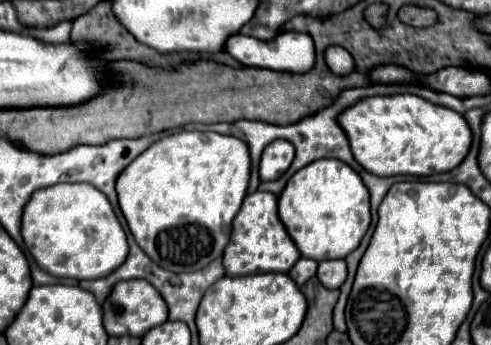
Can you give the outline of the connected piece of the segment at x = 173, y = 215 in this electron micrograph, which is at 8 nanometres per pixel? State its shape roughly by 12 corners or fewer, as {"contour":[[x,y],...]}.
{"contour":[[168,135],[118,177],[136,243],[172,273],[222,257],[250,149]]}

